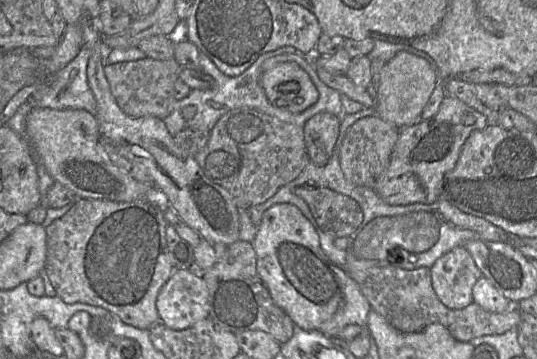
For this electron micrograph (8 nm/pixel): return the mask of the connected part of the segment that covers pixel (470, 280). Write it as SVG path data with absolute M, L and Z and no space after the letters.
M464 245L440 257L429 269L432 287L445 306L462 309L473 302L472 289L482 273Z

